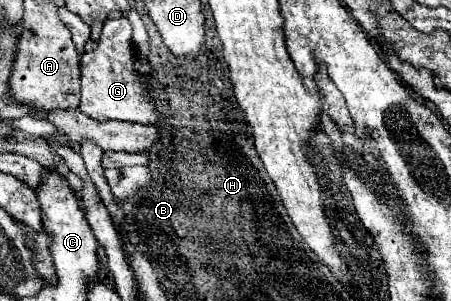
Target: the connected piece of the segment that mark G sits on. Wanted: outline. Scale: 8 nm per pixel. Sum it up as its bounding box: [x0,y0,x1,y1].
[81,16,161,124]

